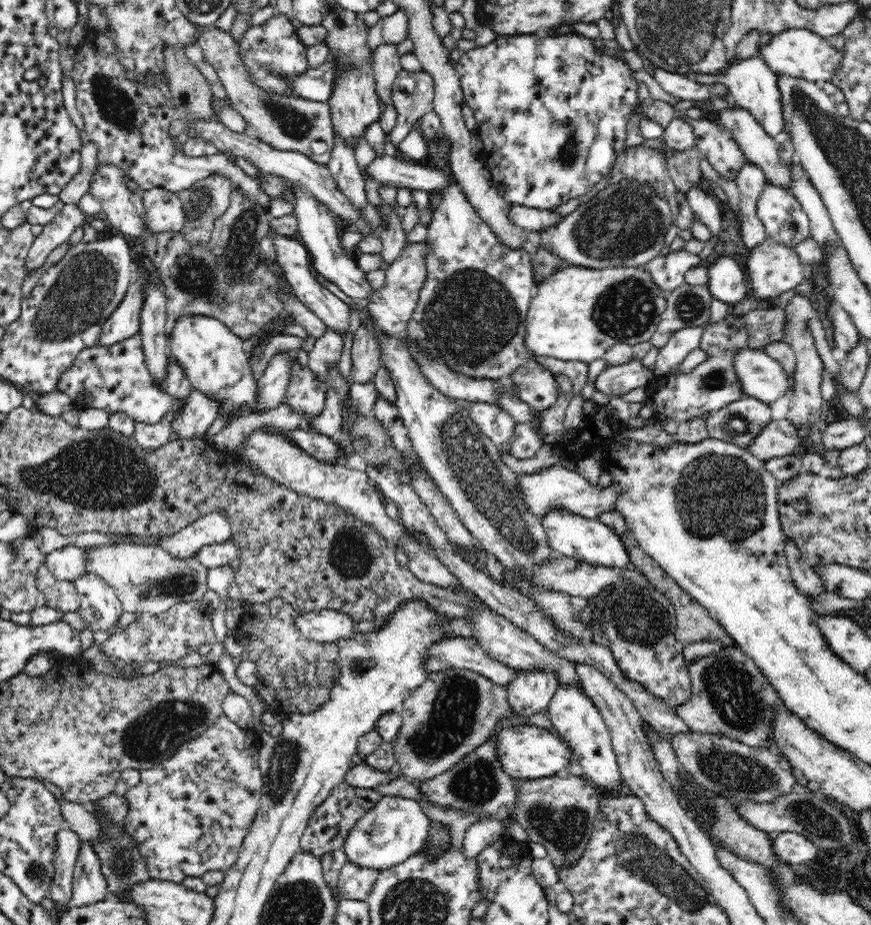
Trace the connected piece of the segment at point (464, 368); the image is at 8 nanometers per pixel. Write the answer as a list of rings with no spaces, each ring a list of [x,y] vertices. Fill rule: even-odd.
[[[456,180],[442,193],[441,202],[434,209],[430,224],[427,225],[426,243],[430,247],[426,256],[428,276],[419,294],[417,307],[407,324],[407,340],[415,342],[417,352],[425,354],[429,360],[439,358],[452,372],[473,379],[508,379],[533,358],[536,364],[552,373],[566,374],[572,383],[572,397],[579,396],[587,382],[588,364],[540,356],[526,347],[527,310],[536,287],[533,257],[524,250],[512,252],[504,248],[470,205]]]

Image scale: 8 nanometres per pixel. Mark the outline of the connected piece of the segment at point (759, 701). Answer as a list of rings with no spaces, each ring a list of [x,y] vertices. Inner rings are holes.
[[[736,644],[724,645],[720,655],[709,654],[695,658],[687,663],[687,667],[692,682],[690,700],[676,706],[676,713],[690,727],[690,731],[724,735],[743,742],[746,746],[762,747],[774,753],[778,752],[778,745],[774,741],[774,720],[778,710],[784,707],[783,700],[756,663],[740,647]]]

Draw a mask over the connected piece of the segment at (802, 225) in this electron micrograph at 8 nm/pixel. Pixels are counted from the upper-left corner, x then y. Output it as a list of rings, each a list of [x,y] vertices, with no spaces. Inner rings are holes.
[[[767,184],[761,193],[756,212],[768,236],[795,247],[810,235],[810,217],[790,190]]]

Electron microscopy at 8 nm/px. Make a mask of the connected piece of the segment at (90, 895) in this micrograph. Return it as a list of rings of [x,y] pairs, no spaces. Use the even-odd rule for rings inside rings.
[[[82,841],[73,870],[72,906],[85,908],[110,899],[107,886],[91,841]]]

